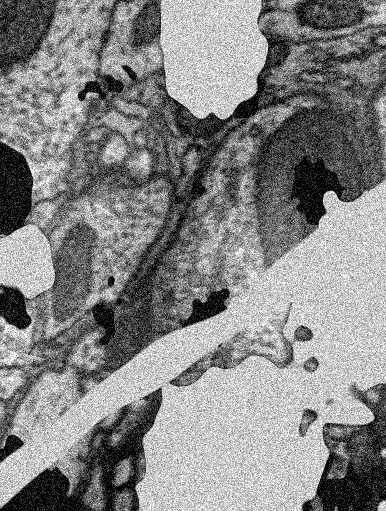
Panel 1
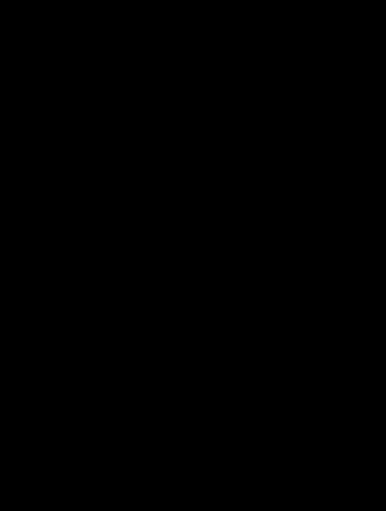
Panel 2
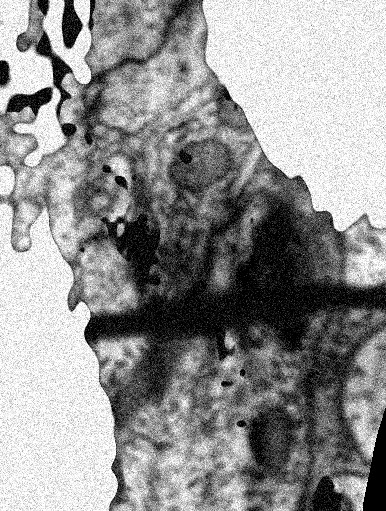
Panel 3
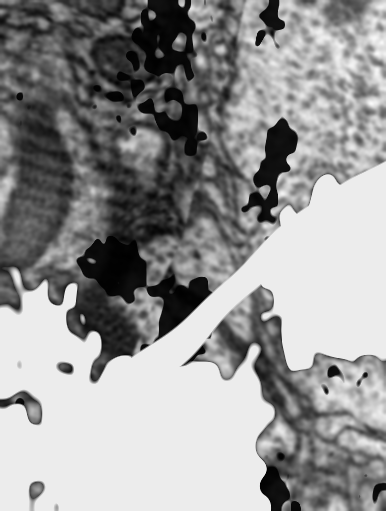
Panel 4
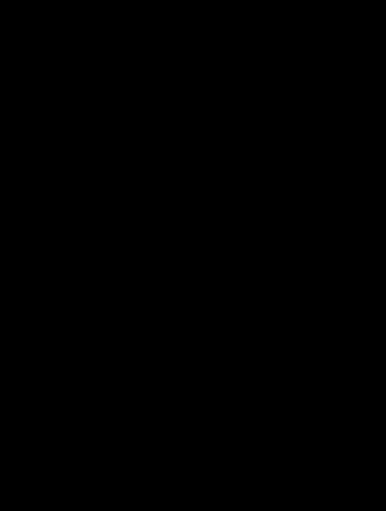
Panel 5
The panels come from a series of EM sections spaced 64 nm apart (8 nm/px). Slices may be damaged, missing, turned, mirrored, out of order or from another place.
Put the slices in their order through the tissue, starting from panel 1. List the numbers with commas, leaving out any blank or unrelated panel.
1, 3, 4

